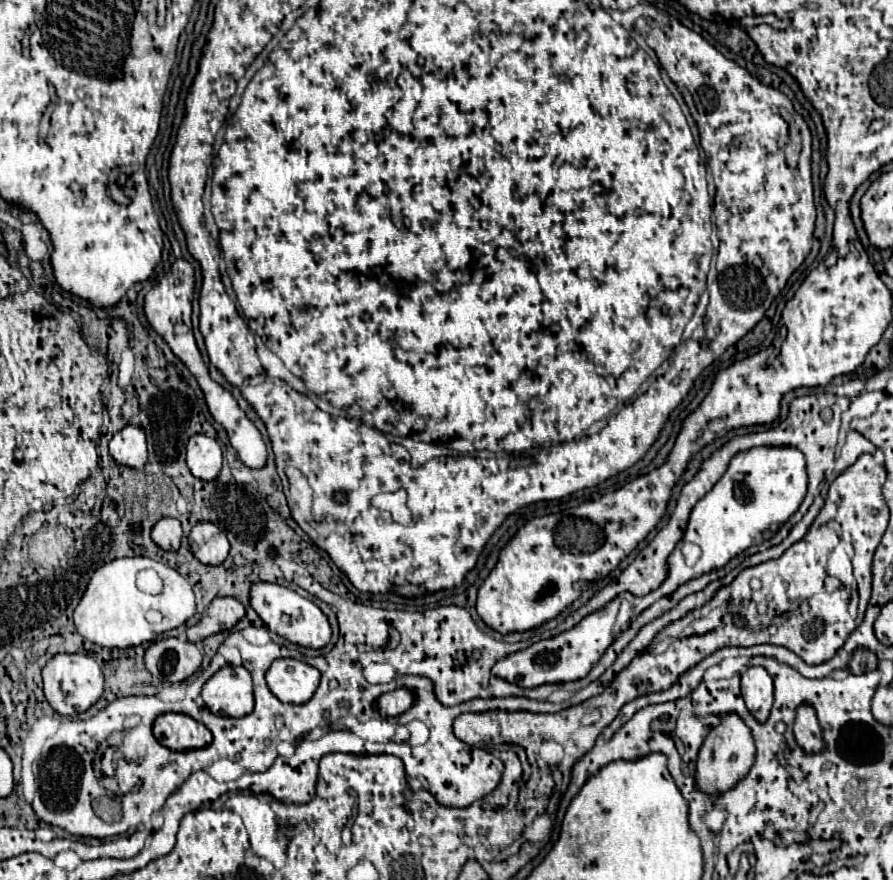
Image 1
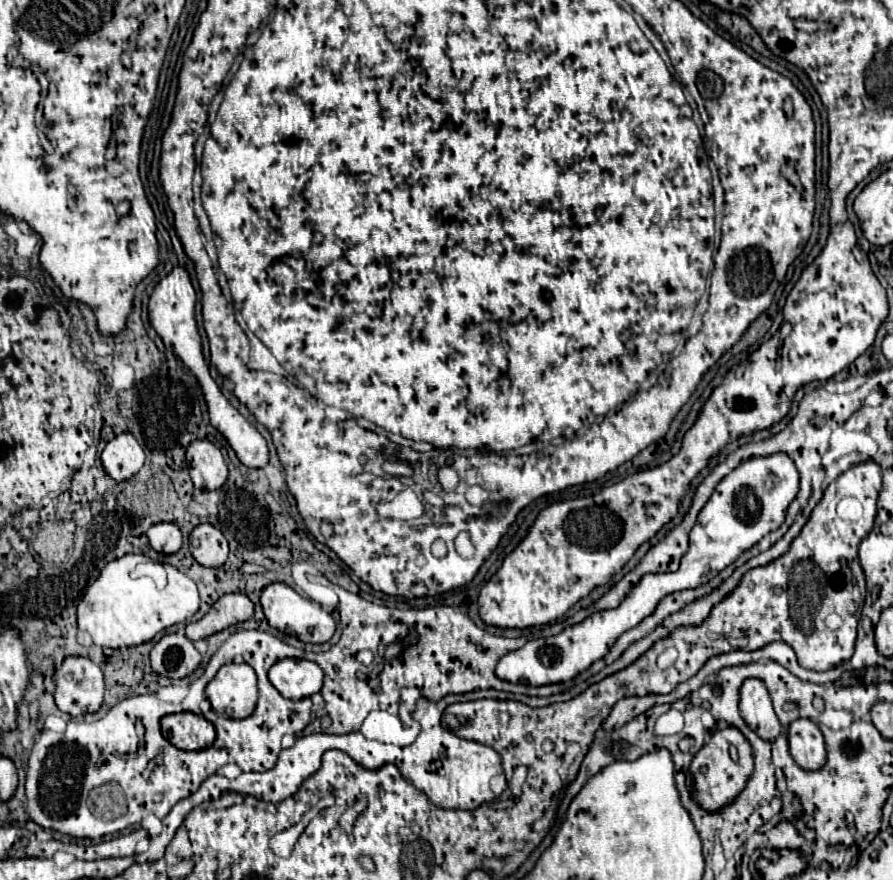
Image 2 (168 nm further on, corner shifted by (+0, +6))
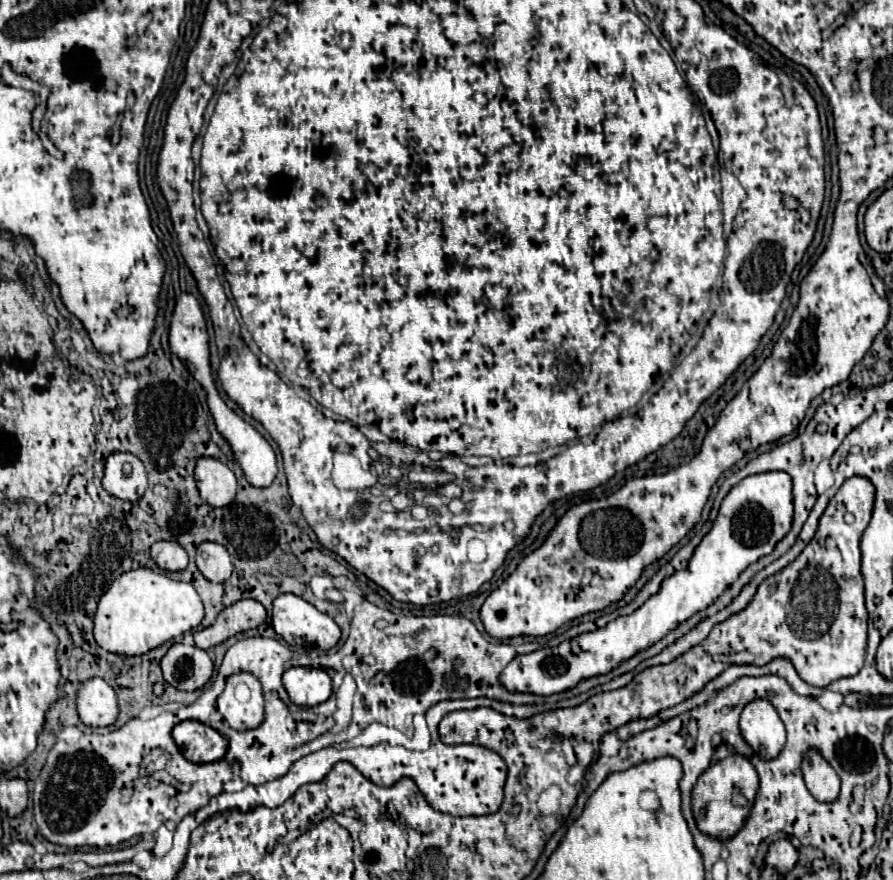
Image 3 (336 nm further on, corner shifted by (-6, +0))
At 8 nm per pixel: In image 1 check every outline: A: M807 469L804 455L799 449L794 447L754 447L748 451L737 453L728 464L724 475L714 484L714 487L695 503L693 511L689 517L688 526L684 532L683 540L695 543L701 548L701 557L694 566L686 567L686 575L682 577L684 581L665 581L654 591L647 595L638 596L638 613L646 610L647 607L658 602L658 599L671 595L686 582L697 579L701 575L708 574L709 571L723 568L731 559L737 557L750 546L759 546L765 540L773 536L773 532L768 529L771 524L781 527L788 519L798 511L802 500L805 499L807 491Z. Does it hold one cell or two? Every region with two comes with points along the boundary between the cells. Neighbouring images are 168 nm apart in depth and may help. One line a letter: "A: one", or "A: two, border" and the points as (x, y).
A: one

